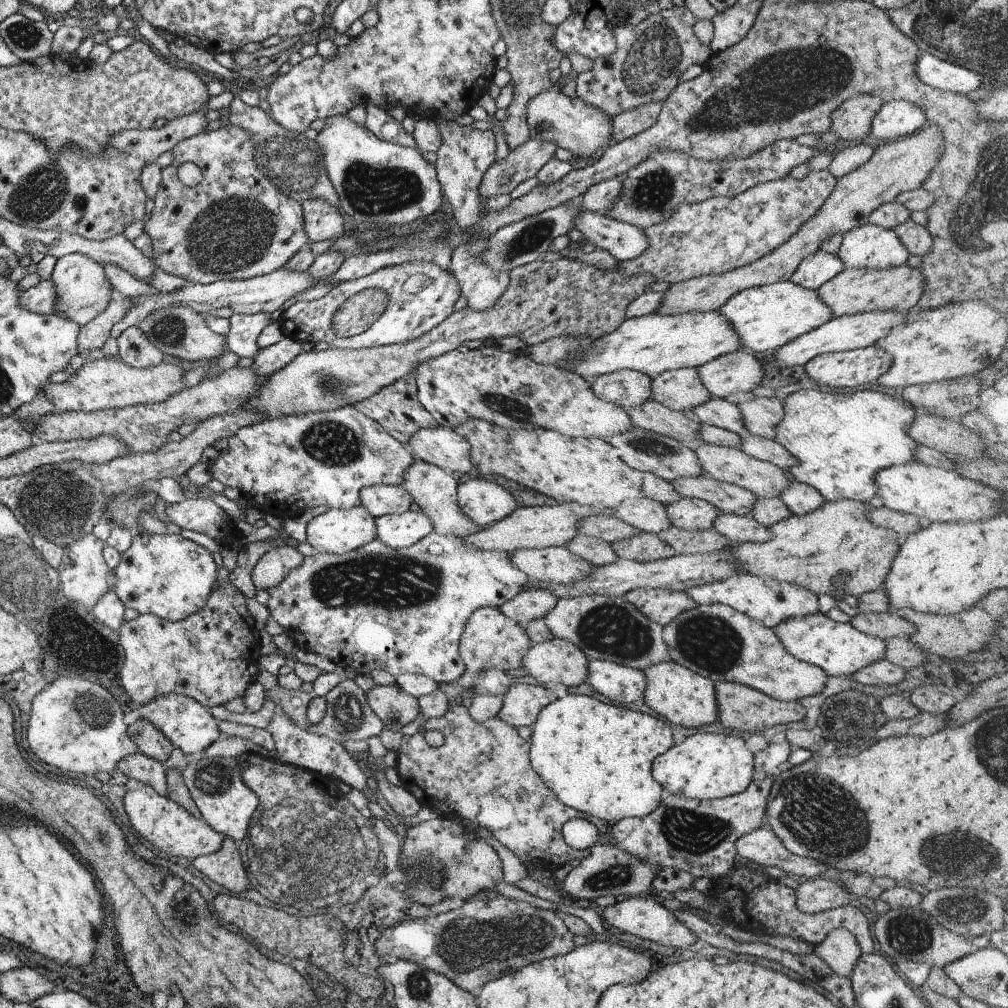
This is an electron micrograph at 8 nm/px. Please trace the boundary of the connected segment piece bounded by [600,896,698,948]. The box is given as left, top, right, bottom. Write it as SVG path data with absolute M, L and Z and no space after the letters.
M633 896L616 902L614 905L604 907L600 916L614 928L618 928L620 932L634 934L638 938L648 938L652 942L663 944L664 946L674 946L674 948L687 948L690 944L694 944L698 938L691 930L688 930L674 915L672 911L663 907L655 898L647 896Z

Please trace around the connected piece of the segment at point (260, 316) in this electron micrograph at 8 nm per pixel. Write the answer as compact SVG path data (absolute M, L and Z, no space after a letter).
M256 313L253 315L236 314L229 318L230 330L225 337L230 352L239 358L253 358L259 352L258 336L272 323L274 313Z

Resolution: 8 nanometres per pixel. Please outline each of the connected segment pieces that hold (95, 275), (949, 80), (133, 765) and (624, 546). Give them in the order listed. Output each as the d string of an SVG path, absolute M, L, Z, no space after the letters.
M72 253L57 259L50 280L55 286L57 303L53 314L70 319L73 323L84 326L94 320L102 311L108 308L114 294L114 289L106 274L104 267L82 253Z
M930 53L919 56L917 75L924 84L932 88L963 95L978 90L984 83L984 79L978 73Z
M136 752L120 760L117 767L129 779L140 780L144 785L150 785L158 794L166 796L167 778L161 762Z
M639 533L631 539L621 540L611 544L618 558L632 559L641 563L654 562L660 559L669 559L677 552L654 533Z

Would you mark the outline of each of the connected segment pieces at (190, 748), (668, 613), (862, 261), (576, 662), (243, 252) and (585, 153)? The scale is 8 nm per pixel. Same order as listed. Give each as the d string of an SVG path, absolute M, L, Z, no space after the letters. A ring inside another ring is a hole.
M166 693L153 698L140 708L142 719L151 722L173 744L186 754L198 754L206 750L215 740L222 739L219 721L210 714L207 707L193 698L178 693Z
M634 589L624 597L645 617L662 626L672 622L680 613L698 606L684 591L668 589Z
M866 223L843 234L837 255L848 268L887 269L906 264L909 252L894 230Z
M554 638L532 645L523 666L540 684L578 686L587 682L589 658L571 642Z
M232 124L226 125L223 128L220 127L217 130L204 131L198 133L193 137L181 140L171 151L174 155L174 160L167 166L161 169L161 183L155 196L149 212L149 217L145 220L145 232L147 232L152 239L154 256L153 260L159 261L159 267L174 276L184 278L190 283L202 283L210 284L222 279L251 279L257 276L267 275L273 273L279 268L285 266L285 264L294 256L306 243L310 243L307 232L305 231L305 224L303 219L303 208L300 199L286 195L280 191L275 184L268 178L266 172L264 172L254 160L254 153L256 147L253 146L253 138L250 138L248 131L235 127ZM184 162L194 162L196 166L200 167L203 174L203 179L200 184L195 187L187 187L178 180L178 174L176 171Z
M557 89L542 91L527 104L527 123L532 138L554 143L558 148L566 148L578 158L592 156L596 150L606 150L612 146L613 118L596 105L589 105L580 97L566 95L566 92Z

